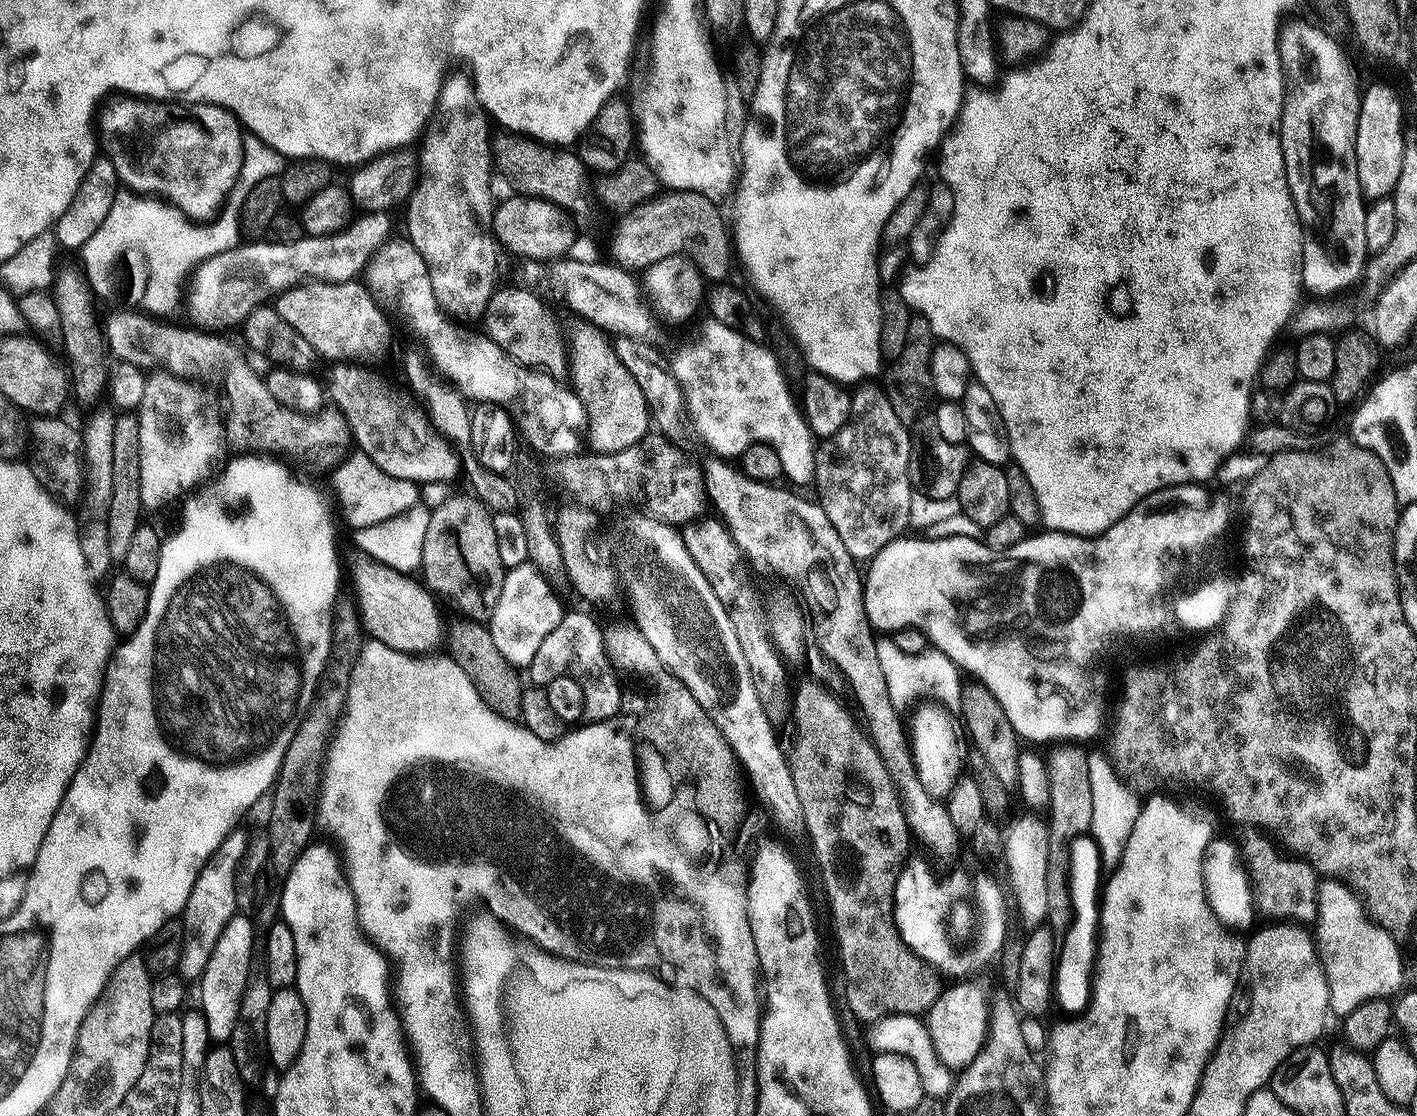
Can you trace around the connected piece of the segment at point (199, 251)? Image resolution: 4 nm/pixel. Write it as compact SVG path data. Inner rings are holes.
M245 135L242 166L236 179L236 187L224 201L218 215L207 222L190 220L173 204L159 198L131 190L117 191L114 206L110 206L110 214L106 214L102 226L94 230L94 238L90 238L90 242L86 242L82 249L82 271L88 277L88 285L92 287L93 293L100 294L107 290L108 283L112 280L112 271L116 268L116 259L127 248L136 246L144 251L142 258L148 273L142 301L143 311L156 318L167 317L164 316L167 312L174 311L179 304L181 307L182 285L197 265L214 254L230 250L241 243L240 211L242 202L246 202L246 194L250 194L250 190L254 190L254 186L258 186L262 178L279 176L285 167L286 157L274 146L270 146L257 136Z

